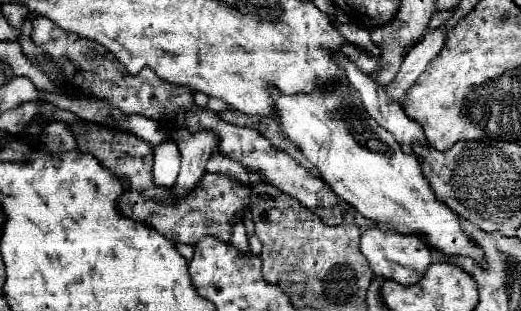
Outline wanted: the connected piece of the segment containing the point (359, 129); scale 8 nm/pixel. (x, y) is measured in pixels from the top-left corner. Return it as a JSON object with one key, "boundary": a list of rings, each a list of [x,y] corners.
{"boundary":[[[348,83],[328,91],[328,95],[324,91],[316,91],[316,95],[276,95],[276,109],[284,135],[302,149],[332,191],[356,207],[358,213],[376,221],[382,231],[418,235],[444,259],[462,255],[474,259],[480,267],[488,267],[482,247],[464,235],[454,211],[432,191],[420,161],[404,153],[392,133],[368,119],[368,113],[360,107],[360,95]]]}

